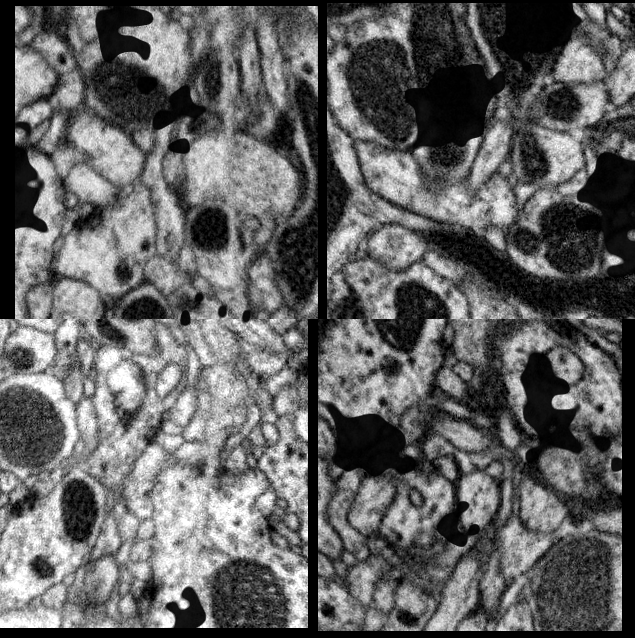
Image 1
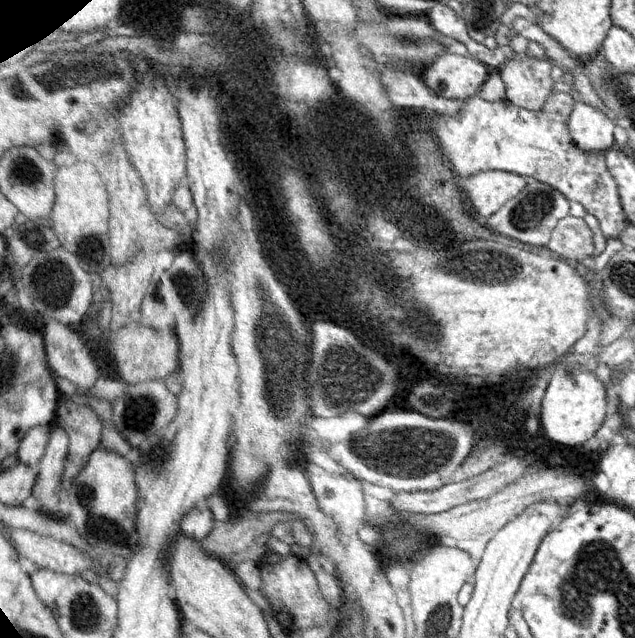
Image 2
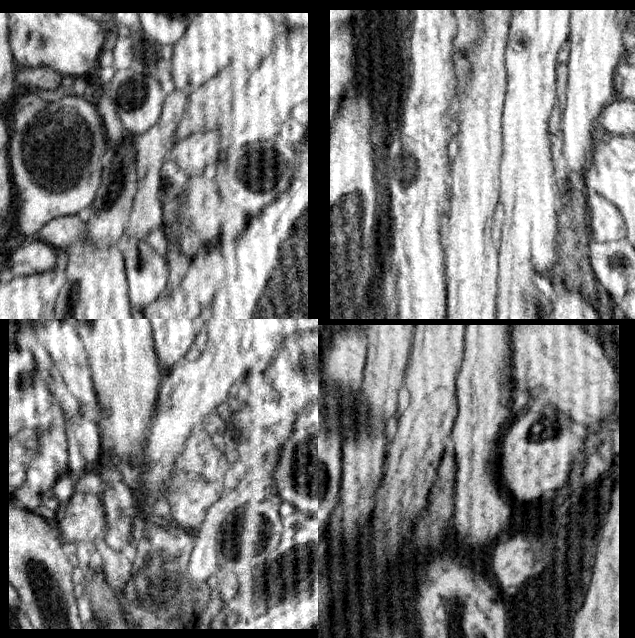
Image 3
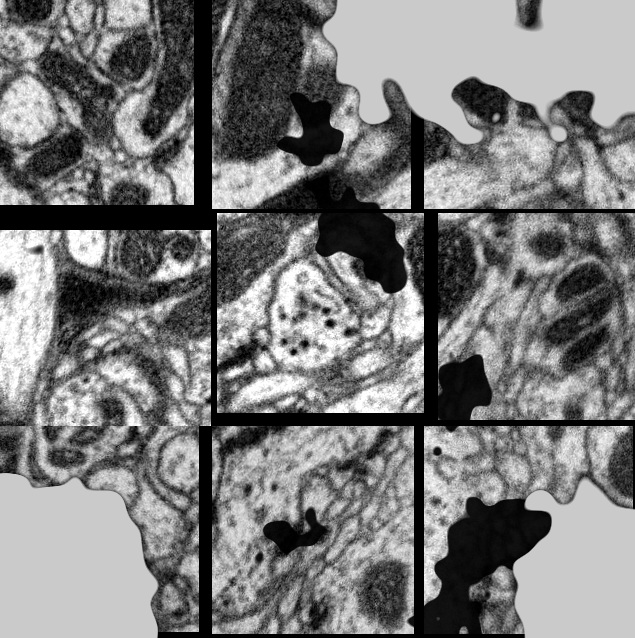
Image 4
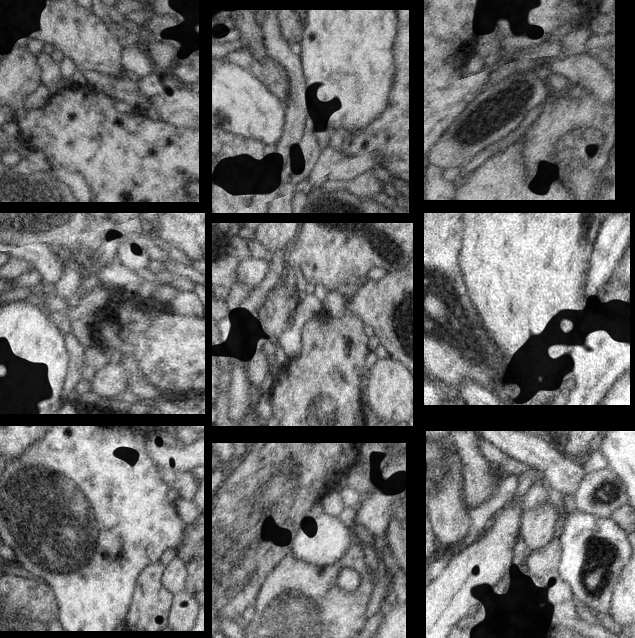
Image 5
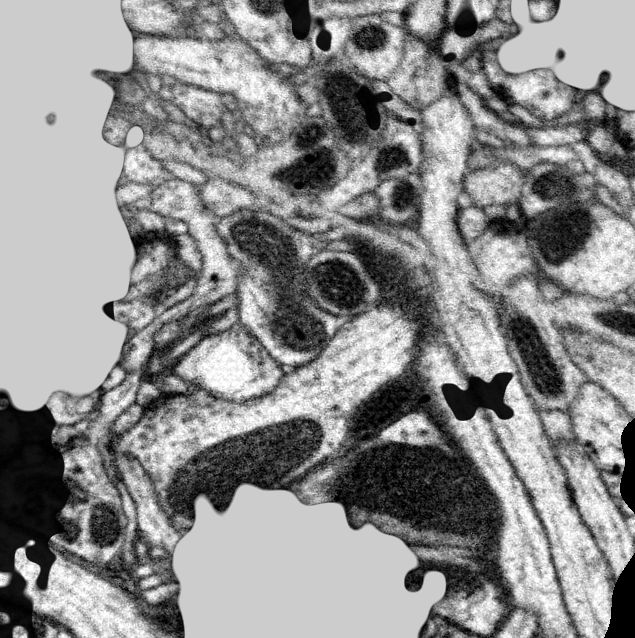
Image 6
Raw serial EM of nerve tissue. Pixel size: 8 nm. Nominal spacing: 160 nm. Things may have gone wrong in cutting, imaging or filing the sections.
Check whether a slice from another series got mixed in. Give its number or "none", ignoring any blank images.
5

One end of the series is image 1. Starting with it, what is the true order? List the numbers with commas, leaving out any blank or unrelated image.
1, 4, 6, 2, 3

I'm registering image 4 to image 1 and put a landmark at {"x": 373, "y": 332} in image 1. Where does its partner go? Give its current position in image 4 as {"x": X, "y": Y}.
{"x": 329, "y": 309}

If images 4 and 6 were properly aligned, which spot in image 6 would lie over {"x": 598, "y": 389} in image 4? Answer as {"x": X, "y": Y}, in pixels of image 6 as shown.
{"x": 314, "y": 89}

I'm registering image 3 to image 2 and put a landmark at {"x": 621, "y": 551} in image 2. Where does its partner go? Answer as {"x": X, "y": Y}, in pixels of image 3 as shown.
{"x": 473, "y": 602}

